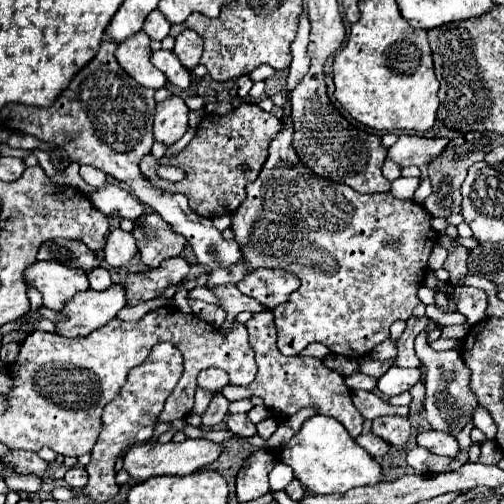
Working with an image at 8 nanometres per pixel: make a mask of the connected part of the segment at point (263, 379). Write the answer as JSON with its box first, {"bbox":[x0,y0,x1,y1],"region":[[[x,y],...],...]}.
{"bbox":[222,311,364,437],"region":[[[260,311],[246,323],[246,329],[250,333],[250,347],[254,347],[256,361],[258,361],[256,379],[246,387],[228,383],[228,387],[222,391],[222,395],[228,401],[238,401],[238,399],[256,395],[264,401],[268,411],[278,419],[288,419],[288,417],[296,415],[302,407],[314,407],[320,415],[330,415],[336,421],[340,421],[346,427],[350,437],[358,437],[362,433],[364,417],[354,407],[352,391],[344,383],[344,377],[338,371],[328,369],[316,357],[300,357],[300,355],[286,357],[286,355],[282,355],[276,347],[276,337],[274,337],[276,333],[270,331],[272,327],[274,327],[274,315],[270,311]]]}

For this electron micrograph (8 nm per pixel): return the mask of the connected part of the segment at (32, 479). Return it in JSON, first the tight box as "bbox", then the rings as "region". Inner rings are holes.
{"bbox":[6,475,42,493],"region":[[[18,475],[6,479],[6,485],[12,491],[24,491],[24,493],[38,493],[42,489],[42,477],[38,475]]]}

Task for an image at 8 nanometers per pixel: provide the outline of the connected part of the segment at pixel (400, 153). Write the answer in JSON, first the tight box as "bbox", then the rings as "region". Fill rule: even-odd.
{"bbox":[388,135,448,167],"region":[[[400,135],[398,141],[388,149],[388,157],[400,167],[422,167],[436,159],[448,145],[448,137],[420,137],[420,135]]]}

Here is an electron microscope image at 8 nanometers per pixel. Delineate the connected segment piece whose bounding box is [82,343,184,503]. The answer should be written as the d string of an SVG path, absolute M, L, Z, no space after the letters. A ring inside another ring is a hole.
M158 343L150 351L148 359L142 365L138 365L134 371L130 371L128 381L124 383L120 397L104 407L102 433L98 435L98 441L92 449L92 461L86 465L86 471L90 477L82 489L82 493L86 497L94 499L96 503L106 503L118 493L118 483L114 479L114 475L116 475L114 463L116 463L118 455L134 443L152 439L156 419L158 419L168 395L176 387L176 383L182 375L182 369L184 369L182 367L182 353L172 343Z

